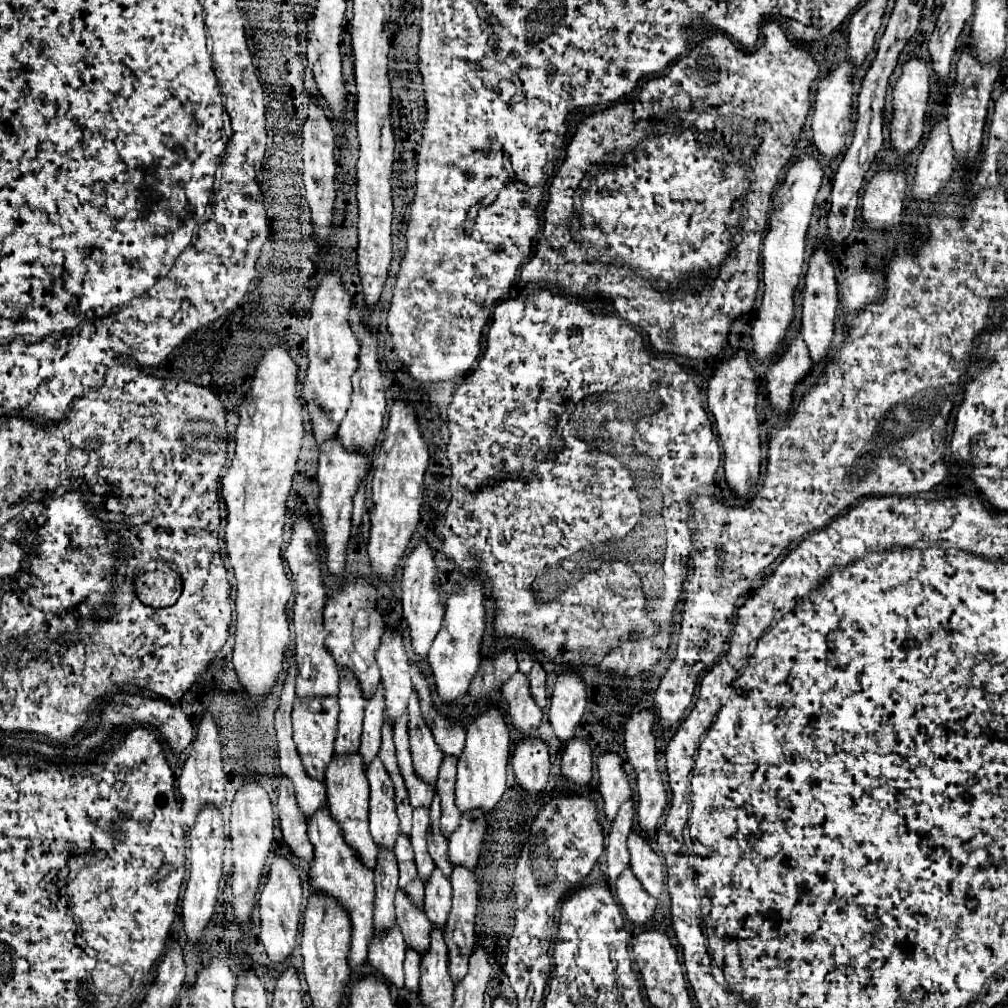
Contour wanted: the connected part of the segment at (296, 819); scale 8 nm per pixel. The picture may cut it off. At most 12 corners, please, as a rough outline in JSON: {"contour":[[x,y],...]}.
{"contour":[[279,779],[279,827],[293,857],[313,861],[293,783]]}

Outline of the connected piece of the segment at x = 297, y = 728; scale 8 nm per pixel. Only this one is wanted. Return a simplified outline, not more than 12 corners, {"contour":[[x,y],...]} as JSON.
{"contour":[[297,697],[293,739],[323,781],[337,737],[337,697]]}

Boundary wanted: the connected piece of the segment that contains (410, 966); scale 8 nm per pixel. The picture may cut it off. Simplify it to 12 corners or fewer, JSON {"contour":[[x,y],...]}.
{"contour":[[407,947],[405,987],[419,987],[419,953]]}

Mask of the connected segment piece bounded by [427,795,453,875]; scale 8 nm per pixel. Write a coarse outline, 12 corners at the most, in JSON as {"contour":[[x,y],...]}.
{"contour":[[437,795],[429,807],[429,853],[435,865],[449,875],[447,837],[439,829],[441,807]]}

